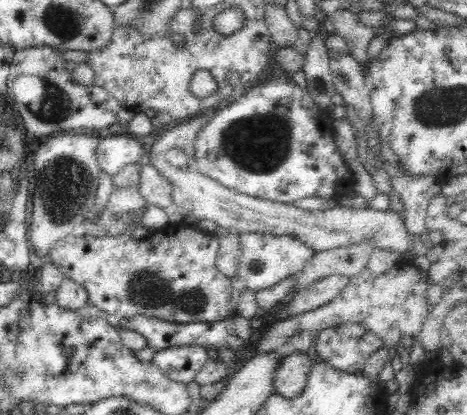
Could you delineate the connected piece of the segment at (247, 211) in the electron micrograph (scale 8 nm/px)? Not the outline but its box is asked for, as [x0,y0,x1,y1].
[150,155,410,253]

